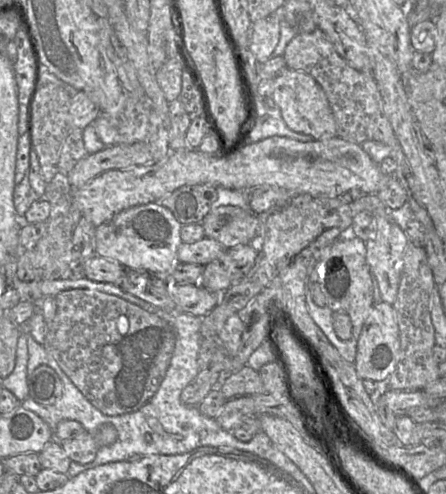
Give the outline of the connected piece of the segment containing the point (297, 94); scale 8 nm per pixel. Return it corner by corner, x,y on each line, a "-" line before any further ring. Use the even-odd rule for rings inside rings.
288,67
284,68
274,79
272,99
291,130
307,134
313,139
337,135
336,122
327,96
320,85
308,74

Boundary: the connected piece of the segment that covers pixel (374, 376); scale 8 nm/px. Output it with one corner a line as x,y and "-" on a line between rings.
380,302
373,305
365,320
358,340
354,366
362,380
387,381
396,368
400,353
400,332
397,315
392,305

